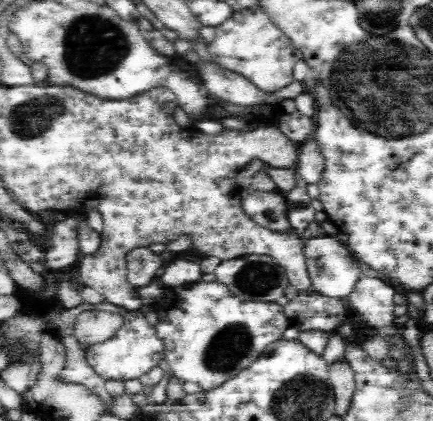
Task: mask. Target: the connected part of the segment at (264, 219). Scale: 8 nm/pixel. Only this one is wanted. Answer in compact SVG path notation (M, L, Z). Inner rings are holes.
M246 188L240 192L240 200L242 200L244 212L258 226L264 226L278 234L292 230L288 222L288 208L286 208L284 196L276 192L258 192L254 188ZM266 214L272 214L272 216L268 218Z

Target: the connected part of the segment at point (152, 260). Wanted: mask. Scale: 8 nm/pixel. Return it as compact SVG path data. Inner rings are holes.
M148 246L134 248L132 252L126 254L126 260L128 260L128 282L136 290L154 282L152 278L156 278L156 272L162 268L162 258L150 252Z

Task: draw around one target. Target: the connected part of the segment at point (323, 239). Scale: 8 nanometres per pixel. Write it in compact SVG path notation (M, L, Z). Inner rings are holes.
M318 234L306 242L304 258L306 258L308 276L312 280L312 288L328 298L346 300L350 296L350 292L354 290L356 280L362 276L362 268L356 262L356 258L352 256L352 252L344 244L340 244L336 238L330 238L324 234Z

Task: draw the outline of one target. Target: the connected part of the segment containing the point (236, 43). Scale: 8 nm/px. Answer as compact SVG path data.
M258 4L252 10L238 10L230 20L222 22L216 28L216 38L208 44L208 52L212 62L222 66L224 70L242 74L252 84L256 84L264 92L276 92L294 82L294 64L304 60L302 50L294 46L290 36L274 24L274 20L264 12Z

